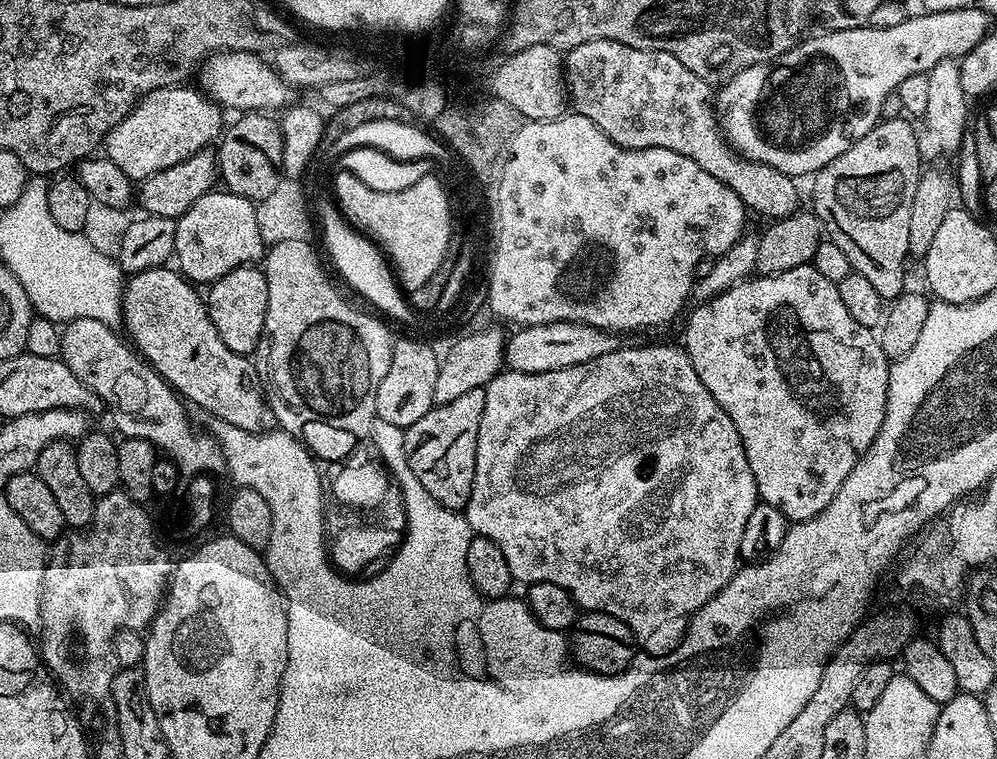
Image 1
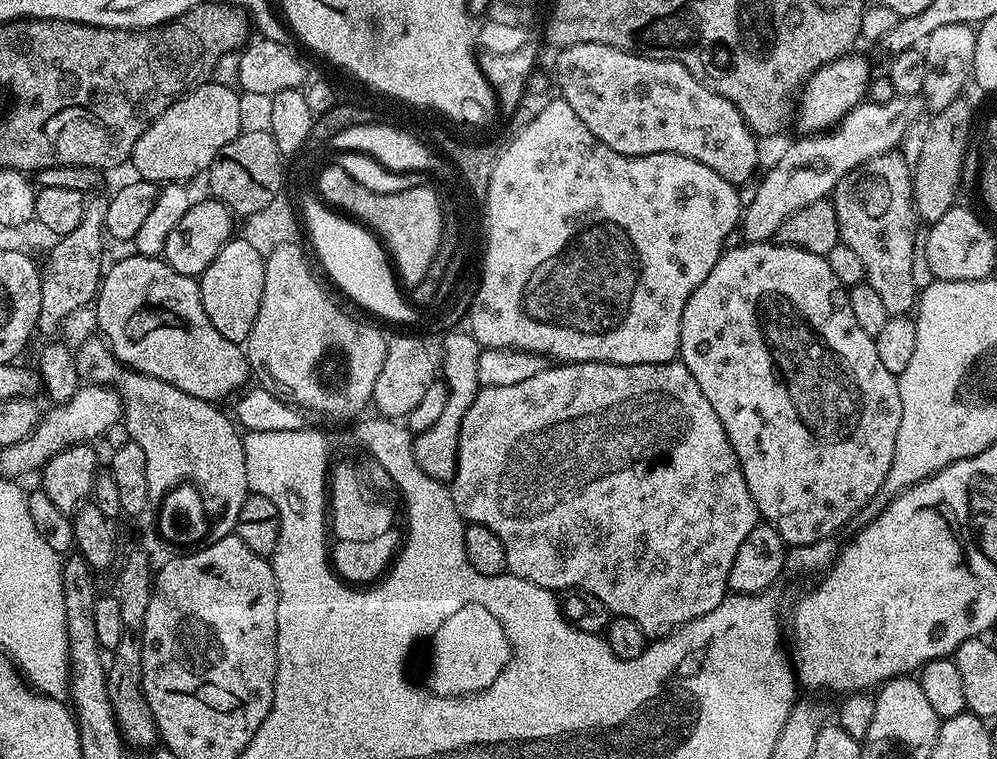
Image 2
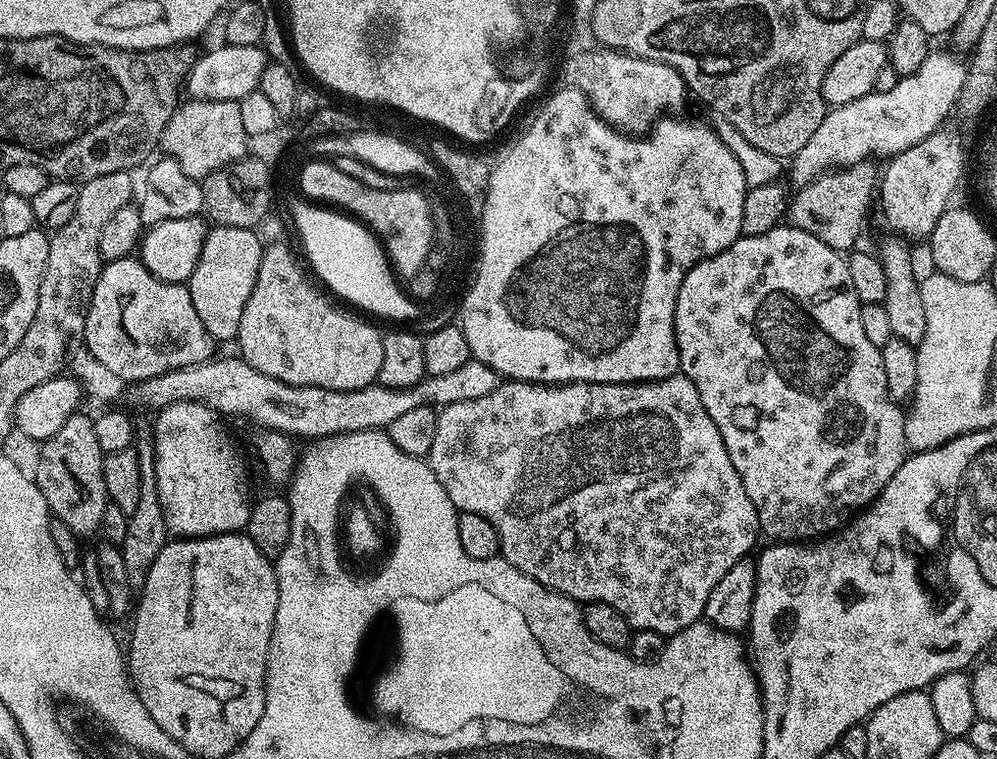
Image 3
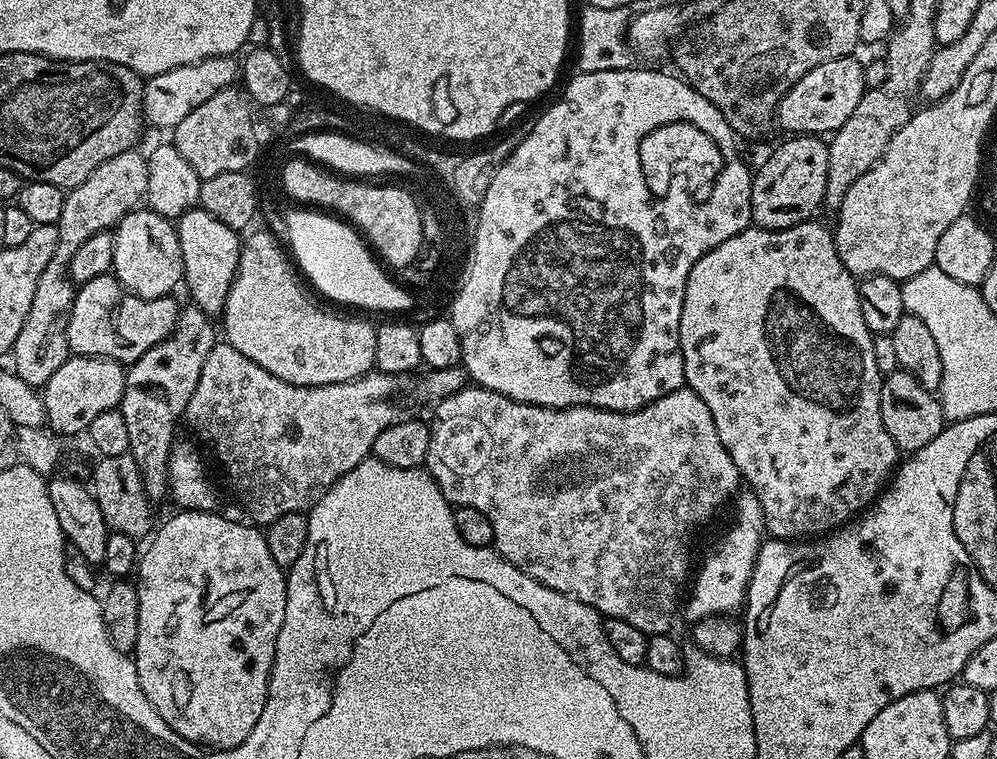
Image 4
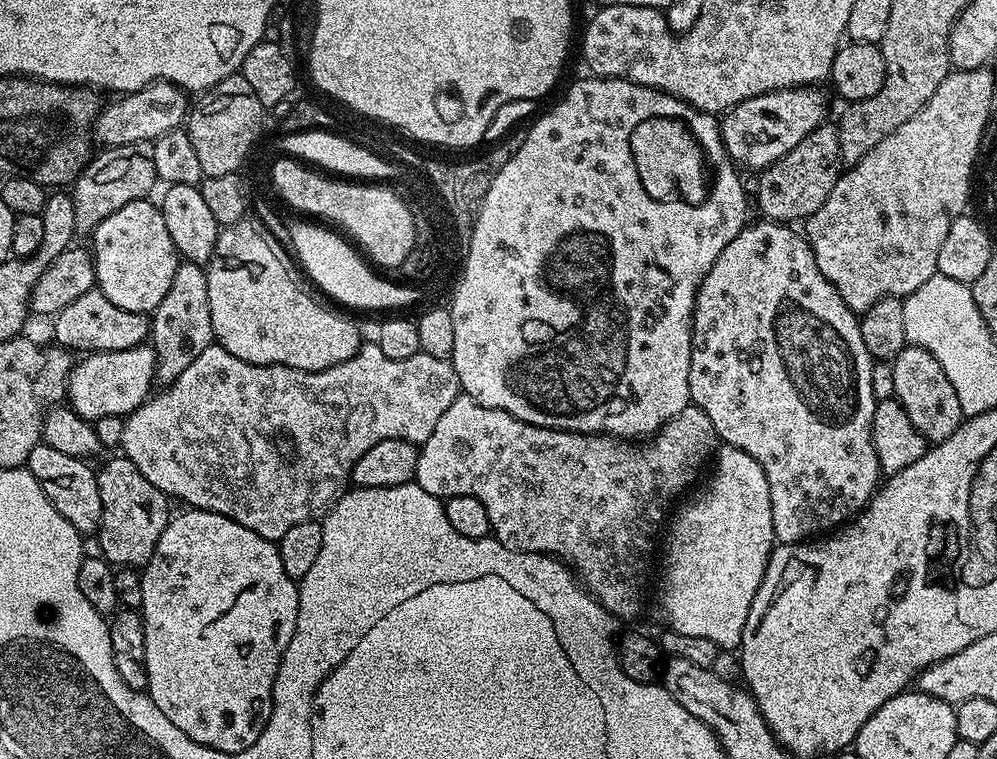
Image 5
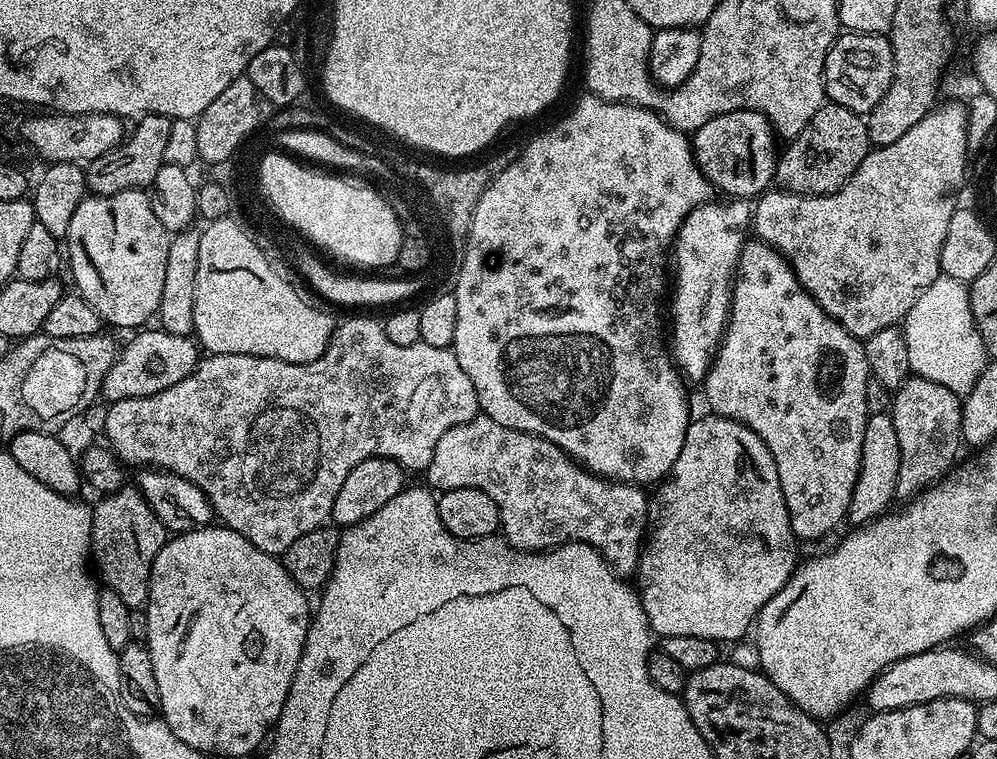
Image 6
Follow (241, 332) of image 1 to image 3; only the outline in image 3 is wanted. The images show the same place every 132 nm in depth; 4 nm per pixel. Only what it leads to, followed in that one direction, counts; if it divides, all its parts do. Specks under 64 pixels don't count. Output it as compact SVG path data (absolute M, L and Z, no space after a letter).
M209 227L206 240L202 242L202 252L186 281L186 287L190 302L194 302L194 310L198 318L202 318L202 326L206 326L213 341L235 341L239 337L242 310L246 310L246 302L254 290L264 250L265 245L261 243L259 234L251 228Z

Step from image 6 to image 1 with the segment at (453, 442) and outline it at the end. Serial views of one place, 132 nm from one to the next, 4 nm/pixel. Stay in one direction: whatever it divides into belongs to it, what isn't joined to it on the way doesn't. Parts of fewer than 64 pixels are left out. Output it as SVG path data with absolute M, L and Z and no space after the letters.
M640 344L637 348L621 346L594 362L582 366L566 366L566 370L550 370L546 374L522 374L502 370L484 388L486 406L482 406L482 422L478 426L478 454L474 466L474 486L468 504L462 509L475 535L488 538L502 550L513 581L527 586L538 582L554 582L574 598L577 609L601 612L626 622L636 636L636 643L647 655L667 656L680 644L694 613L710 598L722 591L736 573L740 560L742 530L758 503L754 470L746 462L746 450L734 422L714 402L714 394L702 386L694 362L683 347L672 344Z

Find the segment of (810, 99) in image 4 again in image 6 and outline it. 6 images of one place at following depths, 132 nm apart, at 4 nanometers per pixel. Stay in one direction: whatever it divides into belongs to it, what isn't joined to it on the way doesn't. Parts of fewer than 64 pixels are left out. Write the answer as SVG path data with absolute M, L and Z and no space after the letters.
M734 110L730 114L718 114L695 132L690 143L700 172L717 193L725 192L725 197L756 198L773 183L778 140L761 112Z

